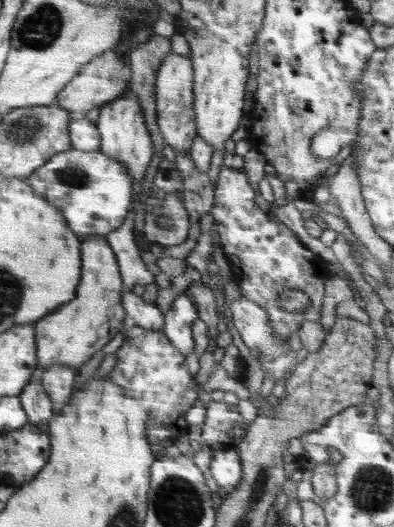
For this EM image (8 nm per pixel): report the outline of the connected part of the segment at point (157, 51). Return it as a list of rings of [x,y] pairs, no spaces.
[[[154,34],[147,42],[142,43],[142,46],[132,49],[127,55],[132,71],[129,88],[144,110],[156,152],[162,152],[166,142],[157,123],[155,80],[162,59],[170,53],[171,39]]]

